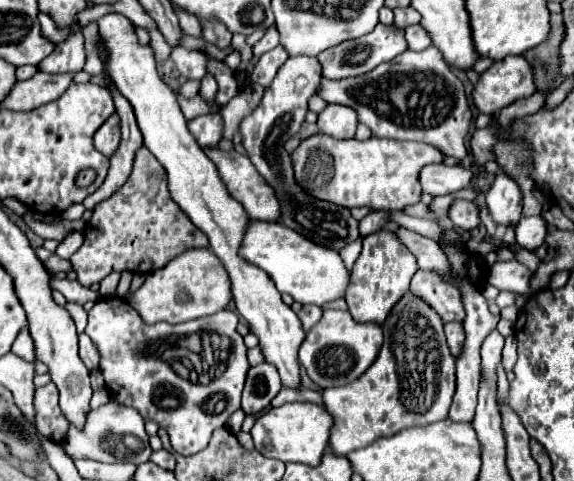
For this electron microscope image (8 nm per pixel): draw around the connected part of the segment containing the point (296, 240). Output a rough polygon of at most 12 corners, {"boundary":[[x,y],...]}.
{"boundary":[[248,221],[240,257],[280,293],[322,305],[350,283],[340,253]]}

